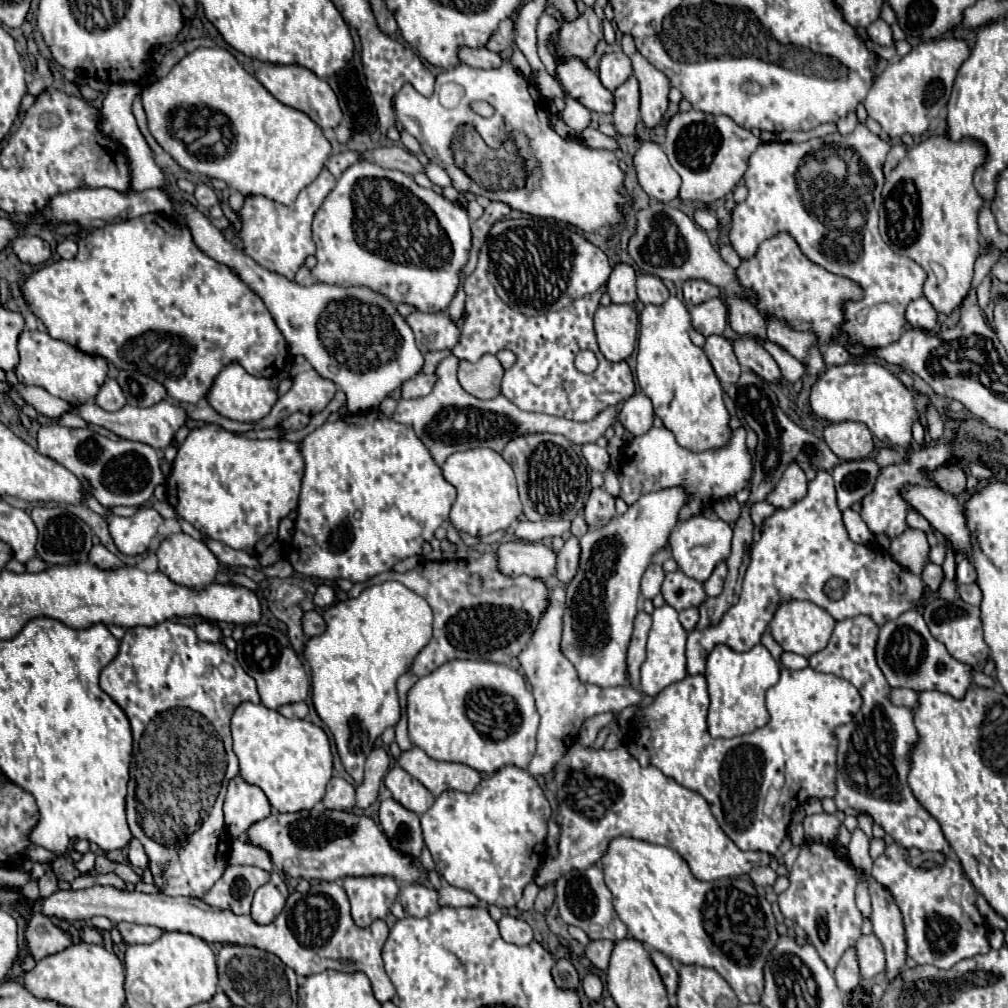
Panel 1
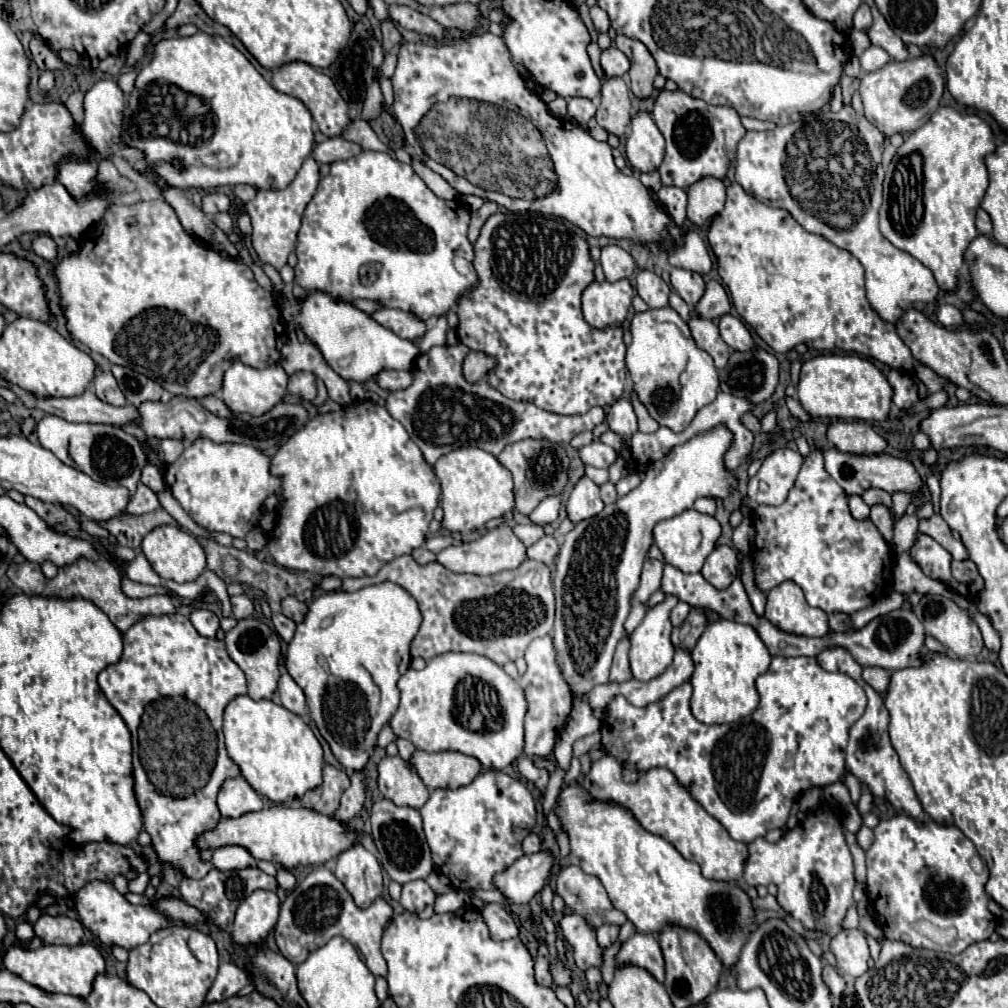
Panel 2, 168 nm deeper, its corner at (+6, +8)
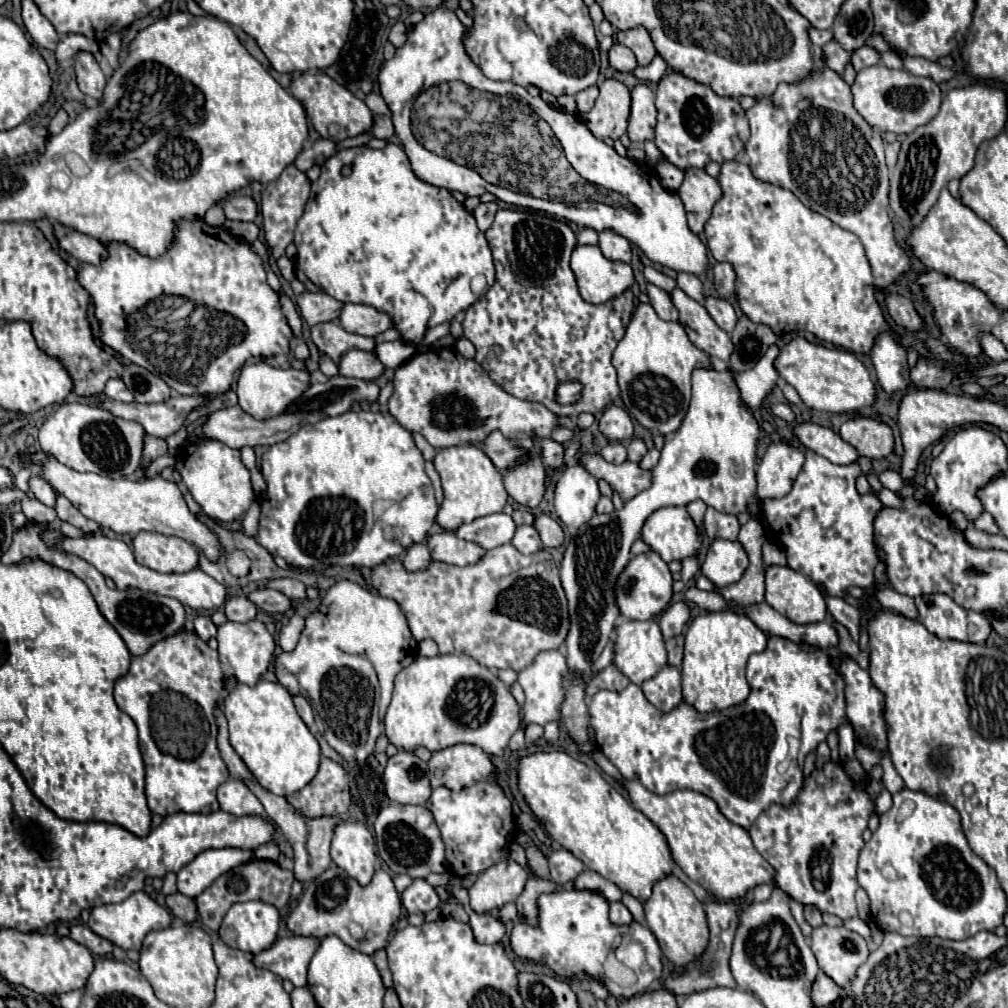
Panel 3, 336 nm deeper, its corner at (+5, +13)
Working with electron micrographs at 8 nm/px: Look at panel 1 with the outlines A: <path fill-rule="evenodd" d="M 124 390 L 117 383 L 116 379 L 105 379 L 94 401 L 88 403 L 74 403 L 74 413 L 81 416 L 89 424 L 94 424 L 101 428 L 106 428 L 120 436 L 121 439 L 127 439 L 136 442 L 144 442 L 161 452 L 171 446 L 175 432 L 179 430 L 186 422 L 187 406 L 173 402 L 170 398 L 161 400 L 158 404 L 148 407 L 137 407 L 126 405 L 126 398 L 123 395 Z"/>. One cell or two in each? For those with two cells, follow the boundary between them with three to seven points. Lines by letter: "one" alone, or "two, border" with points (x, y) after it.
A: two, border (93, 402), (96, 402), (108, 411), (114, 411), (125, 405)

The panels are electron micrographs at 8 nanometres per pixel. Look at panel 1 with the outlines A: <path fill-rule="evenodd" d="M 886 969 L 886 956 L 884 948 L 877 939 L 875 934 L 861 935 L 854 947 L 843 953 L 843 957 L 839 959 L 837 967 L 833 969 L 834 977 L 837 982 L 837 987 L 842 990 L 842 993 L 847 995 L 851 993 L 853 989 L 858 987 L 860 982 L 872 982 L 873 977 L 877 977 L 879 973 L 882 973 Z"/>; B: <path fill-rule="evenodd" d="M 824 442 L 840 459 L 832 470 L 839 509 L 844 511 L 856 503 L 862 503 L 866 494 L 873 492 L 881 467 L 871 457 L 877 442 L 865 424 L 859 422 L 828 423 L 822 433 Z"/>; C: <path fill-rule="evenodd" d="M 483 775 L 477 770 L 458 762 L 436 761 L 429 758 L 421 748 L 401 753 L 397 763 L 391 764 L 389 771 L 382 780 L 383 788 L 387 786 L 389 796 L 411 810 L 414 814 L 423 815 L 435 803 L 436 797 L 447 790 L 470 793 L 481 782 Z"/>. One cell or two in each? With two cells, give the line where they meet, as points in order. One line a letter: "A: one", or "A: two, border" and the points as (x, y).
A: two, border (854, 947), (859, 975), (863, 980)
B: two, border (870, 457), (855, 459), (840, 461)
C: two, border (395, 763), (415, 777), (435, 797)

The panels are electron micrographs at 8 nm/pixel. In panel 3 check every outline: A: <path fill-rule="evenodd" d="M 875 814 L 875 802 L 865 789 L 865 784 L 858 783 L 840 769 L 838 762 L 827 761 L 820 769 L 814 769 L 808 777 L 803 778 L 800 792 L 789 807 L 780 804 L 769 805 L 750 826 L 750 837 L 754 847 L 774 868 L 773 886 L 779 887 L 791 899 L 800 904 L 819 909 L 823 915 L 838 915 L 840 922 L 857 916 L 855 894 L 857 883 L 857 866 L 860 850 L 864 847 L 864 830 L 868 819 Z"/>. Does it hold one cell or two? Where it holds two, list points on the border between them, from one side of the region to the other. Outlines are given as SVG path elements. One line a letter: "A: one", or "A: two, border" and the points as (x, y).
A: one

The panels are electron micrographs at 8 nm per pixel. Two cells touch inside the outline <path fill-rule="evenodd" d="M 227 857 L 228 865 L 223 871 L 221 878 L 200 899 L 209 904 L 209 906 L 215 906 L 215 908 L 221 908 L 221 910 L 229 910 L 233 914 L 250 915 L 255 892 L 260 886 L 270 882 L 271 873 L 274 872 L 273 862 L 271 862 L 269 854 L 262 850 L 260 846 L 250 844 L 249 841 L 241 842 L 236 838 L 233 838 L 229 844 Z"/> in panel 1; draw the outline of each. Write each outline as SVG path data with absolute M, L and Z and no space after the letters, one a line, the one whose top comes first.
M233 838L229 844L228 865L232 866L256 866L267 873L274 872L273 862L269 854L262 850L260 846L250 844L249 841L241 842Z
M227 865L221 878L200 899L233 914L250 915L255 892L270 878L270 873L256 866Z

